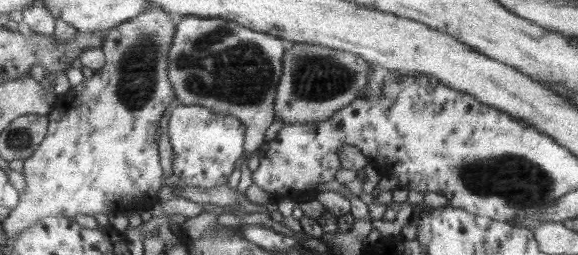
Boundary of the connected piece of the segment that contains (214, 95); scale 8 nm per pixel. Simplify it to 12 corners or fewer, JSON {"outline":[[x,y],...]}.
{"outline":[[224,18],[178,20],[169,77],[184,105],[246,127],[247,155],[277,117],[283,37]]}

